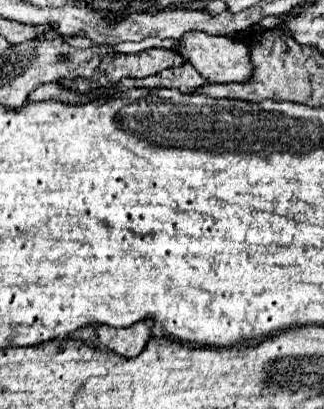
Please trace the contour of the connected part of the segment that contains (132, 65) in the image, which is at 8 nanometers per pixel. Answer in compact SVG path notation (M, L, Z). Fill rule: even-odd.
M145 49L135 55L113 55L103 57L101 65L89 79L75 79L69 81L69 89L77 91L89 91L95 87L109 87L117 83L121 77L149 77L155 75L167 67L179 67L183 65L183 57L175 53L175 49Z

